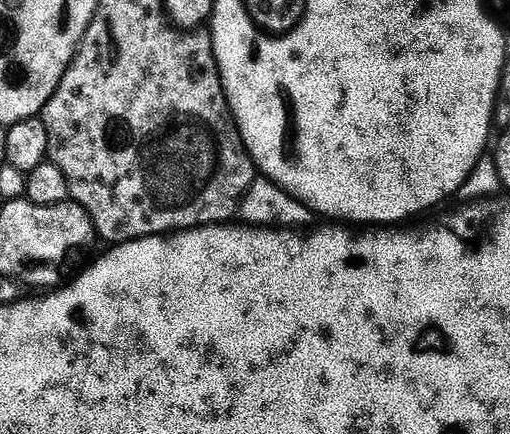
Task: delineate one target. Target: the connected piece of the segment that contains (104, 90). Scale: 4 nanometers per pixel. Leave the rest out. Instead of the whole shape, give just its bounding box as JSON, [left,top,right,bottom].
[41,22,257,247]

